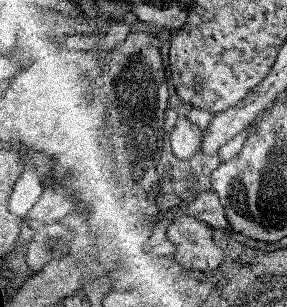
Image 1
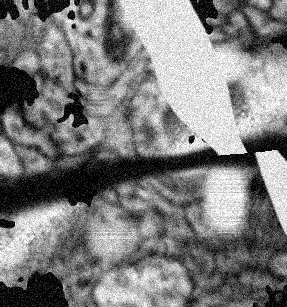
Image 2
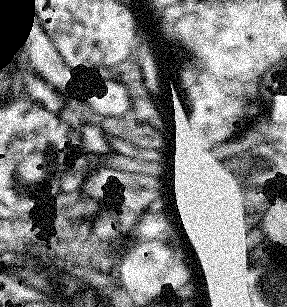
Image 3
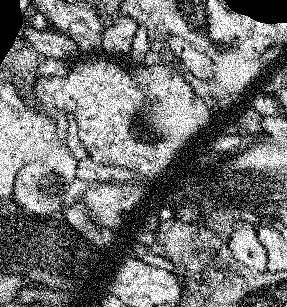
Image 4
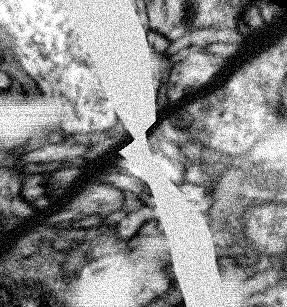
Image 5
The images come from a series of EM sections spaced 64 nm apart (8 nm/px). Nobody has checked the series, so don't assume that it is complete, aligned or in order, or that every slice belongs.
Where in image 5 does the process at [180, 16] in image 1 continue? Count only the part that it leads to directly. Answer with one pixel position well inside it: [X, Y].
[156, 40]

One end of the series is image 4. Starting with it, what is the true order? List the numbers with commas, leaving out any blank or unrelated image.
4, 2, 5, 3, 1

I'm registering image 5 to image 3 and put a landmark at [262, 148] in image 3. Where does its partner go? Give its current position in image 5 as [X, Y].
[285, 165]

